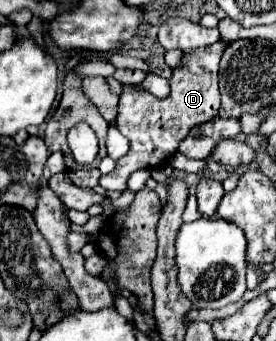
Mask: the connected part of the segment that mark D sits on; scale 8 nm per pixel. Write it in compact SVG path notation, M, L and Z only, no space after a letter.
M217 42L213 46L187 52L183 66L173 70L173 76L169 80L171 92L167 98L157 98L151 92L135 92L135 86L123 86L123 94L119 100L119 114L115 122L119 132L129 138L129 152L117 160L113 172L101 176L99 186L103 190L125 190L131 172L141 168L153 170L167 166L169 158L177 152L187 132L193 126L203 124L217 116L219 110L217 72L225 46L227 46L225 42Z

